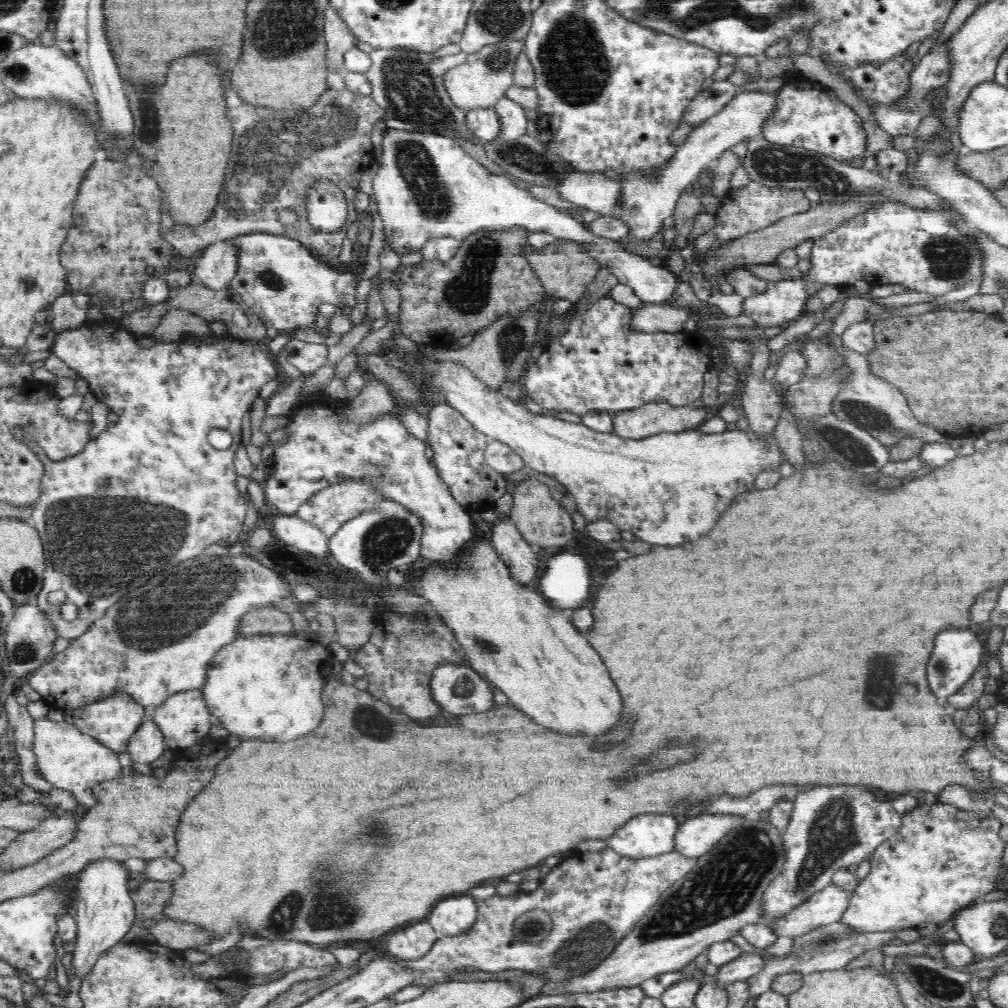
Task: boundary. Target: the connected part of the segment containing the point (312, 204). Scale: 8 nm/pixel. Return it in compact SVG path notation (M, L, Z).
M320 176L306 190L307 220L315 232L341 230L350 213L345 193L331 180Z

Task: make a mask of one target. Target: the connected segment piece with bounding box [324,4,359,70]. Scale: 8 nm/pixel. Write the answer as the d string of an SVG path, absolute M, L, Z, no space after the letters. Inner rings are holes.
M326 6L324 38L326 41L325 63L328 69L340 70L344 65L344 54L357 46L358 39L350 32L347 24L331 7Z

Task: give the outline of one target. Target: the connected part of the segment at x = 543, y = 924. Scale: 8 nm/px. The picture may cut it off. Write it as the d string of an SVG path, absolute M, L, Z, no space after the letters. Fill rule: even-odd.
M539 909L522 914L513 926L515 940L532 944L546 940L550 930L552 930L552 923L549 915Z

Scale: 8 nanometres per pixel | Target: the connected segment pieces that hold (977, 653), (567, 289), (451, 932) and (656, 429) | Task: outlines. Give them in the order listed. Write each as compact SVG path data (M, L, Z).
M975 628L944 630L936 636L934 648L929 656L927 665L927 681L935 696L945 701L946 698L962 688L973 672L985 662L984 646L978 640Z
M555 239L540 252L534 252L526 244L522 253L526 257L527 264L534 269L534 273L542 281L547 298L563 298L573 304L583 297L586 287L594 280L600 268L598 259L592 257L584 245L572 240Z
M458 896L438 902L426 920L442 936L458 936L468 932L477 917L476 899L472 896Z
M650 402L629 411L615 413L612 433L635 440L662 432L680 433L687 429L697 429L710 415L700 403L672 406L667 402Z

